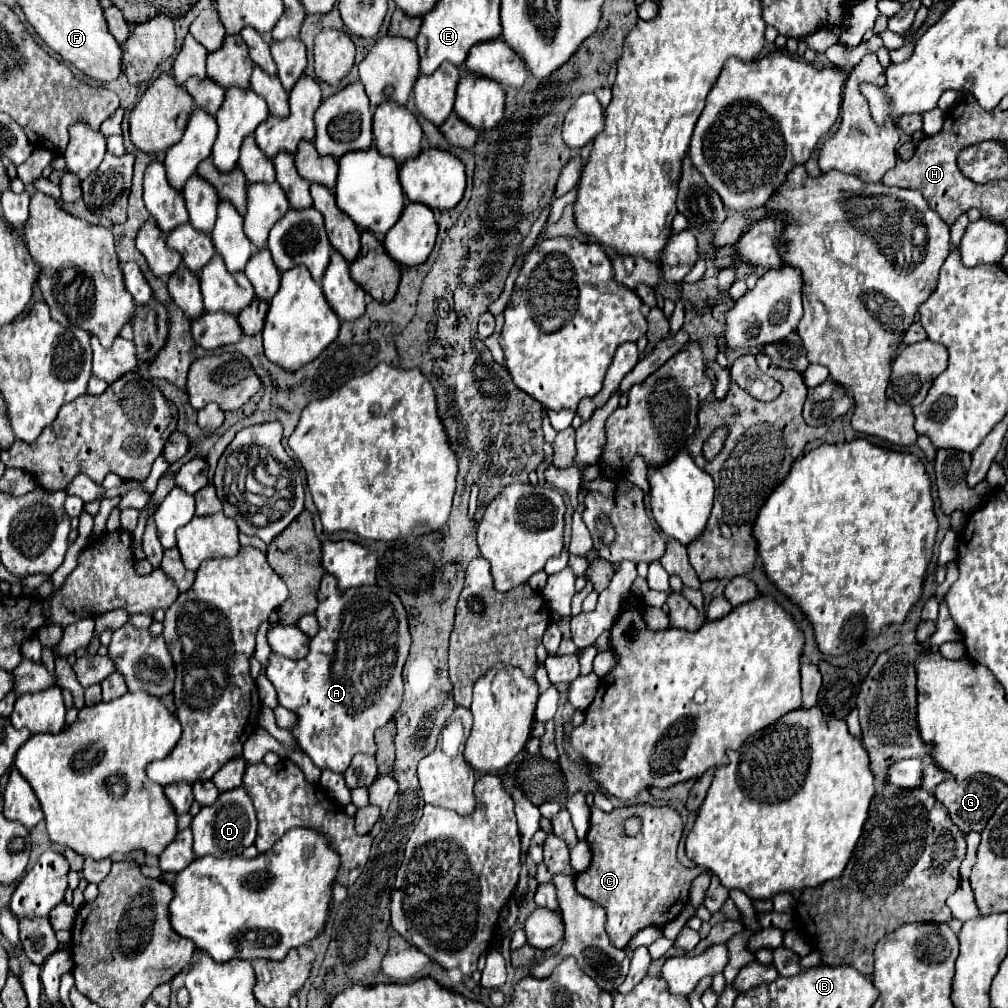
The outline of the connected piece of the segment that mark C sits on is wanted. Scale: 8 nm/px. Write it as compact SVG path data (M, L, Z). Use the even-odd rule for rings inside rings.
M592 806L592 816L590 816L590 832L588 832L588 844L592 850L592 864L586 872L576 876L576 890L598 902L606 910L606 932L610 936L610 942L616 948L624 948L628 940L642 928L656 926L662 928L670 920L674 920L682 908L688 904L688 890L690 882L702 874L704 870L688 870L676 860L676 848L682 836L682 820L676 810L672 808L652 808L652 806L634 806L634 808L620 808L610 814L604 814L600 808ZM638 816L642 820L642 828L636 836L628 836L624 830L624 824L628 818Z

